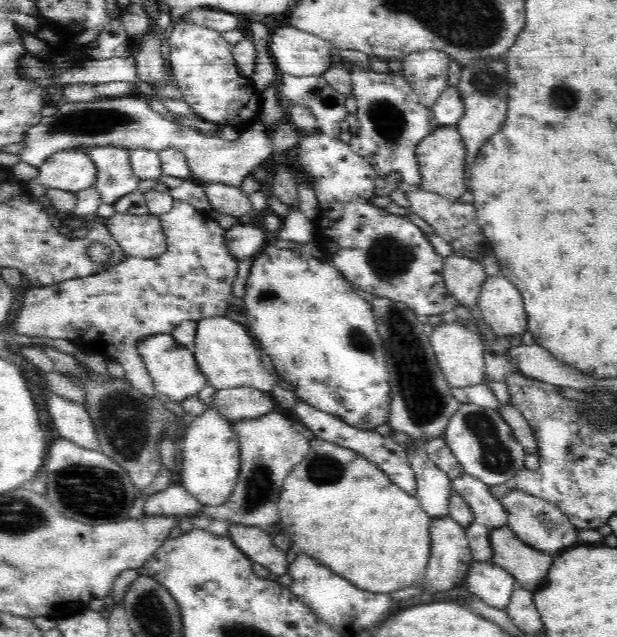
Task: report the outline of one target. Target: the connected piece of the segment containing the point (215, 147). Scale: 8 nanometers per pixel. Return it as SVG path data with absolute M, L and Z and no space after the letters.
M136 94L77 103L69 103L61 98L56 107L55 114L43 117L41 122L33 126L25 136L23 150L18 153L21 162L38 167L51 154L59 150L69 150L69 148L116 146L160 151L173 147L179 149L187 157L192 180L200 184L220 182L241 188L243 179L252 173L257 164L275 157L283 150L293 148L303 137L291 123L279 123L277 128L268 133L259 121L240 131L238 138L234 141L205 136L199 130L181 126L181 124L176 125L166 120Z

